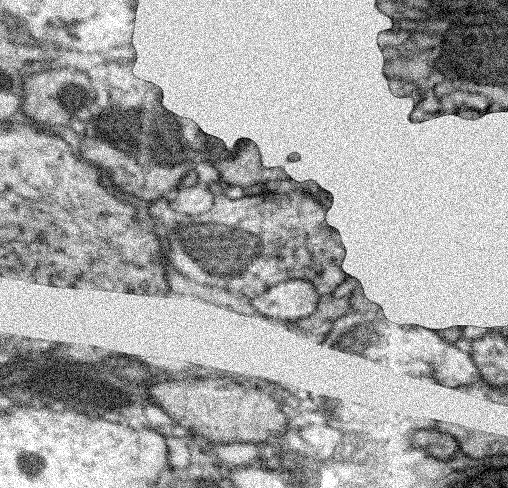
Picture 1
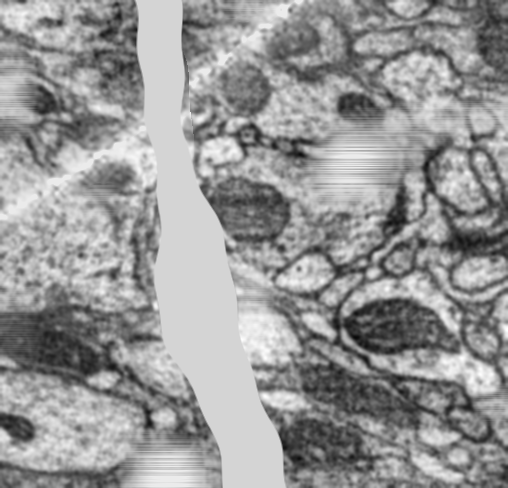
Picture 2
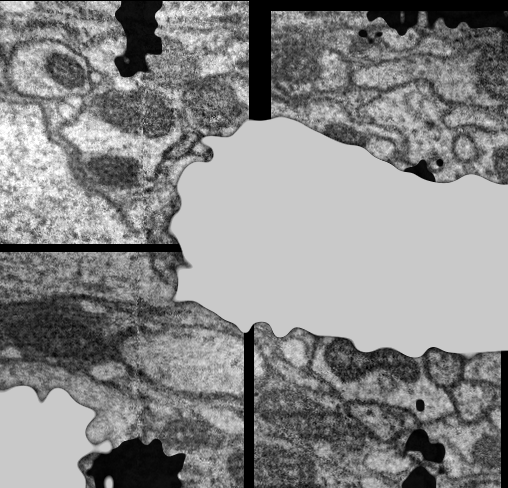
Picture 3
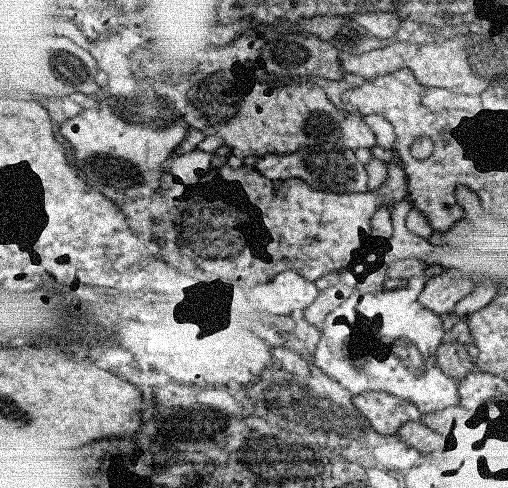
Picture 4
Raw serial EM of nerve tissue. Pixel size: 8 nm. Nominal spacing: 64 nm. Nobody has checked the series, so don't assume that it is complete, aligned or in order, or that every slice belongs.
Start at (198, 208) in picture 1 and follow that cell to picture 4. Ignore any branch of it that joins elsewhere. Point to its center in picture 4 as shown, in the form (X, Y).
(188, 169)

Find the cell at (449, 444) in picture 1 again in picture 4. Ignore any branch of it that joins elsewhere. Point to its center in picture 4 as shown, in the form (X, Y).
(417, 435)

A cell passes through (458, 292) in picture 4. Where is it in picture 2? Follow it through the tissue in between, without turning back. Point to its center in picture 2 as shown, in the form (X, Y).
(477, 273)

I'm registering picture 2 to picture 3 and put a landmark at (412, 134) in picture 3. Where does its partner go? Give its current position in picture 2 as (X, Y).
(424, 100)

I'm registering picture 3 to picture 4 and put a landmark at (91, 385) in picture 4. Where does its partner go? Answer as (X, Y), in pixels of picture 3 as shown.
(80, 393)

